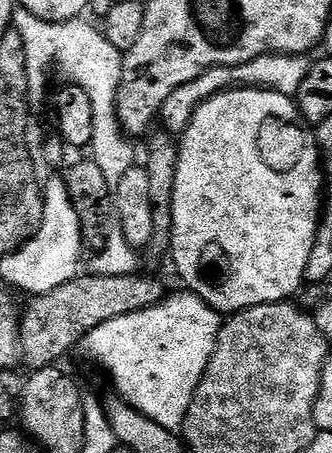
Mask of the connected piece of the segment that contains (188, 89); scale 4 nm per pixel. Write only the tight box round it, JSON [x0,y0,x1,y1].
[158,54,312,134]

